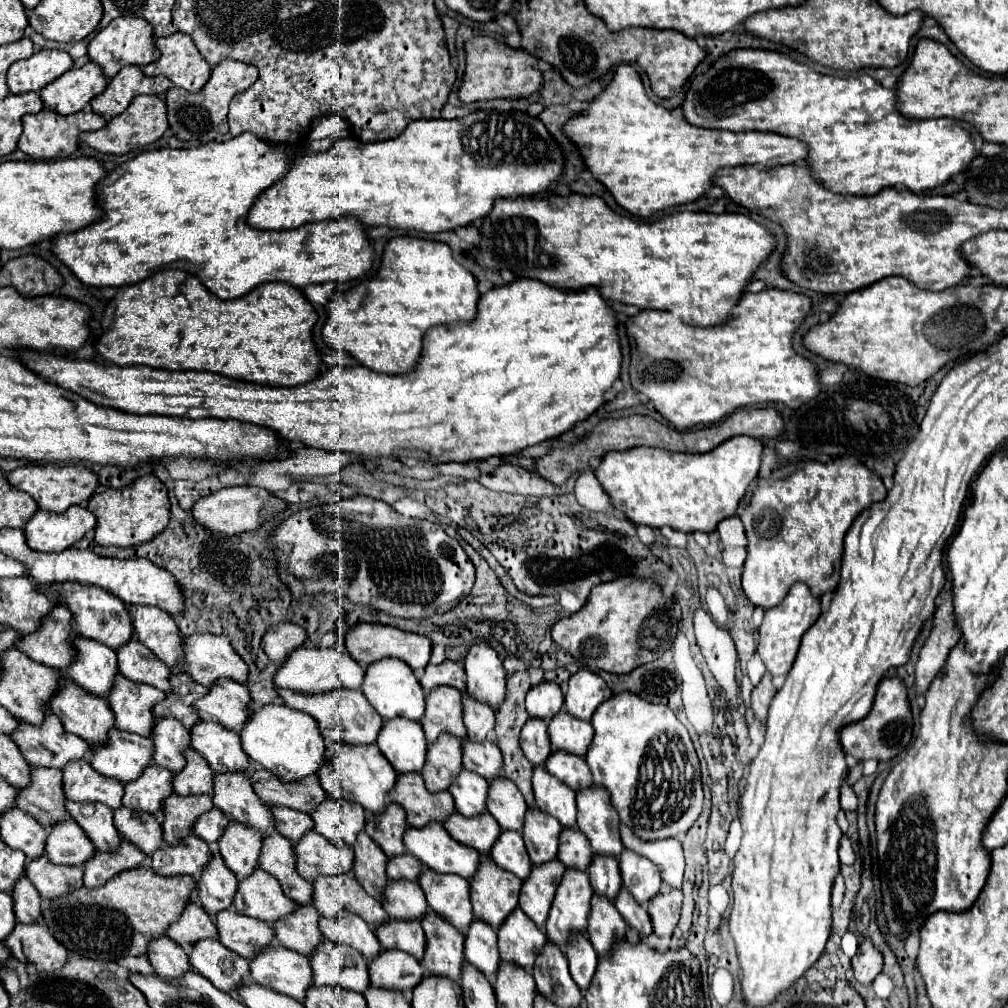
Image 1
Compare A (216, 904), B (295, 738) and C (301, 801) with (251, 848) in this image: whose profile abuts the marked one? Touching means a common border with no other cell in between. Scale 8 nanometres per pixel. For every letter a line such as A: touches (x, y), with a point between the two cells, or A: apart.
A: touches (225, 863)
B: apart
C: apart

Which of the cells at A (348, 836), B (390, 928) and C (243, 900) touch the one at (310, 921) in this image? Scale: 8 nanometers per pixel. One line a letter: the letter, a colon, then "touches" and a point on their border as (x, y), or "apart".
A: apart
B: apart
C: touches (284, 916)

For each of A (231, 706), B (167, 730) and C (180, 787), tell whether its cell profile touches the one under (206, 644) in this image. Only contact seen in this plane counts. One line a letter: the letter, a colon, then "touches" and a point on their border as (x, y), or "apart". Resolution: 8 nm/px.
A: touches (226, 677)
B: apart
C: apart

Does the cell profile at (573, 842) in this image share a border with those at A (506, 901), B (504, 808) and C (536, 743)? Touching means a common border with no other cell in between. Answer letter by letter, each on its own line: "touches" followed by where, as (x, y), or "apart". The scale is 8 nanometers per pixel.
A: apart
B: apart
C: apart

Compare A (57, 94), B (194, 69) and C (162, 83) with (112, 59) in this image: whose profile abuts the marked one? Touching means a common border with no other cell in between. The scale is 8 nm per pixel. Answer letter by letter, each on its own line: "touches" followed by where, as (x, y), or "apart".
A: touches (100, 68)
B: touches (158, 56)
C: touches (123, 67)

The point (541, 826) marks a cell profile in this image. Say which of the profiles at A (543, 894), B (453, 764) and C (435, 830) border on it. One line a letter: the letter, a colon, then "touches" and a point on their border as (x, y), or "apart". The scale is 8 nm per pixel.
A: touches (544, 862)
B: apart
C: apart

